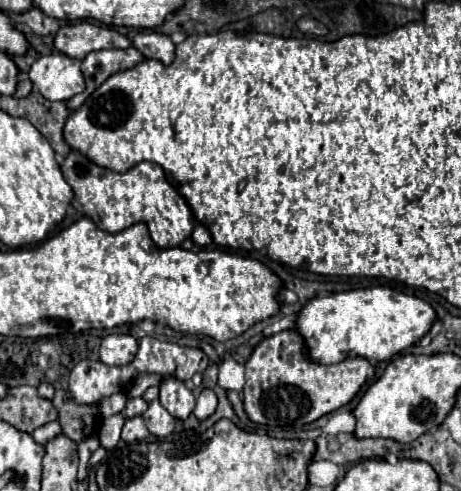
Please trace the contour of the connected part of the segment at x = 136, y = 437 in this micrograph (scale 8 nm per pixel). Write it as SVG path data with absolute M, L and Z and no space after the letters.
M133 417L131 421L125 421L125 427L123 427L123 433L121 433L121 439L131 443L131 441L143 441L149 437L149 431L145 427L145 421L141 417Z

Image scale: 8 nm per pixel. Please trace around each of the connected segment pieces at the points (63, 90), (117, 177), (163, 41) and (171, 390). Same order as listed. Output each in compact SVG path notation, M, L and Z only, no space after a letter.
M53 53L31 65L29 79L49 101L69 101L85 89L85 79L79 65L81 61L75 61L63 53Z
M71 151L65 157L61 171L75 195L71 205L83 215L87 215L95 225L99 225L107 233L119 233L135 223L145 221L151 239L161 249L179 247L193 233L195 217L189 205L175 191L175 187L165 179L163 169L155 163L143 161L131 167L129 173L115 173L111 169L95 165L79 151Z
M141 31L133 37L133 47L143 53L147 59L157 59L163 65L171 65L175 57L175 45L171 39L157 31Z
M167 379L161 383L161 405L177 419L187 419L193 413L195 397L183 381Z

